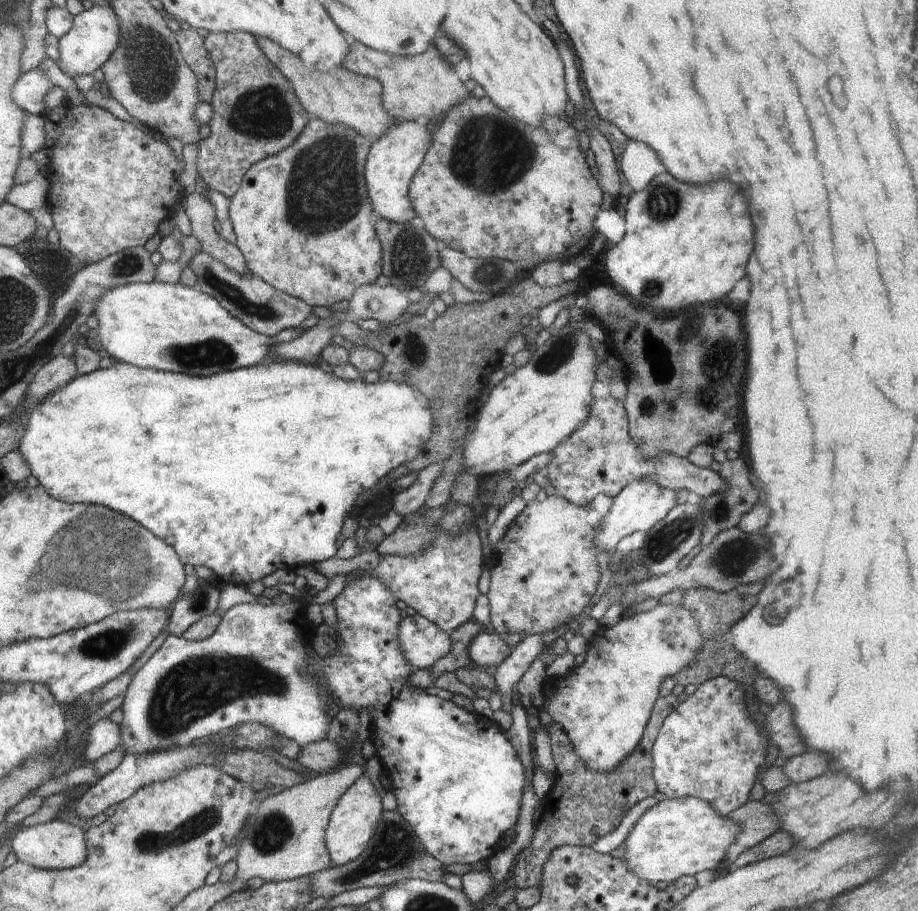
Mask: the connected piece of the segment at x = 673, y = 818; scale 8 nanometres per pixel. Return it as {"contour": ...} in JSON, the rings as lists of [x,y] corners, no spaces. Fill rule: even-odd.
{"contour":[[[665,798],[646,810],[632,827],[625,840],[626,853],[623,859],[634,876],[651,885],[662,881],[670,884],[684,876],[716,869],[738,832],[740,826],[732,818],[722,816],[702,798]]]}

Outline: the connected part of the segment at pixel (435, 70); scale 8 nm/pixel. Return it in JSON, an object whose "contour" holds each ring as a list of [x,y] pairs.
{"contour":[[[349,40],[351,43],[351,52],[348,52],[348,57],[343,61],[341,65],[350,72],[360,74],[362,76],[370,76],[380,81],[383,85],[383,105],[387,109],[388,114],[391,117],[395,117],[395,120],[408,121],[423,121],[429,123],[438,119],[438,122],[447,115],[456,104],[460,104],[462,100],[466,100],[470,94],[470,85],[462,84],[458,72],[453,66],[448,64],[448,60],[440,54],[439,48],[436,48],[433,44],[430,44],[422,54],[414,56],[396,56],[374,50],[374,48],[368,48],[361,42]]]}

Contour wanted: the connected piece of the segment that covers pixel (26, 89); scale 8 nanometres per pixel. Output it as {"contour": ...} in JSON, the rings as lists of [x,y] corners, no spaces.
{"contour":[[[36,68],[22,76],[14,88],[14,100],[28,113],[42,115],[47,111],[46,95],[56,86],[41,68]]]}

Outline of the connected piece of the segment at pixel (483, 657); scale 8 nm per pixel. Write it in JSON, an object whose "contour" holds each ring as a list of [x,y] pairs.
{"contour":[[[485,628],[470,644],[469,656],[472,664],[495,670],[508,658],[510,651],[510,646],[504,642],[502,636]]]}

